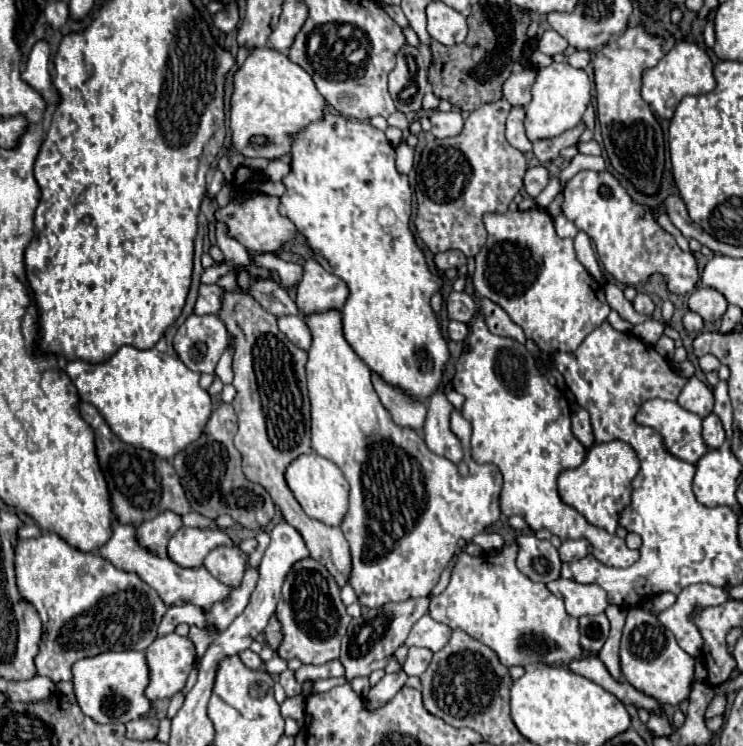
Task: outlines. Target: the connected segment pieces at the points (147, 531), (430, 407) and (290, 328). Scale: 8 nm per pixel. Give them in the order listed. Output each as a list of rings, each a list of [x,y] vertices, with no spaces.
[[[163,512],[157,518],[143,522],[137,528],[139,546],[143,546],[145,550],[151,550],[151,554],[159,554],[159,558],[165,558],[167,542],[175,534],[175,530],[179,530],[179,526],[181,526],[181,518],[177,514]]]
[[[445,382],[433,392],[427,404],[427,422],[425,422],[425,444],[431,452],[459,464],[463,458],[461,442],[449,428],[449,416],[453,412],[451,402],[445,396]]]
[[[283,316],[279,318],[279,330],[291,340],[295,342],[299,348],[309,350],[311,348],[311,330],[305,324],[303,316]]]

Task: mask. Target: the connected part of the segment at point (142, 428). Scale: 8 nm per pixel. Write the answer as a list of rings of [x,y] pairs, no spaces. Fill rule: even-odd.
[[[123,346],[117,354],[103,364],[89,364],[83,360],[69,362],[67,374],[77,386],[77,392],[83,402],[91,402],[107,420],[111,430],[123,438],[123,442],[131,446],[143,446],[143,450],[151,450],[155,456],[163,460],[175,458],[183,446],[189,446],[203,434],[203,426],[207,426],[207,418],[213,412],[213,402],[207,390],[199,386],[199,374],[189,370],[177,356],[161,354],[155,348],[137,350],[133,346]]]

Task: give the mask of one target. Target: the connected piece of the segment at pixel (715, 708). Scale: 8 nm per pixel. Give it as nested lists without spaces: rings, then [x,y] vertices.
[[[715,696],[713,702],[709,704],[707,712],[705,712],[705,718],[709,720],[709,718],[713,718],[713,716],[717,716],[717,714],[723,714],[723,712],[725,712],[725,702],[727,702],[725,696]]]

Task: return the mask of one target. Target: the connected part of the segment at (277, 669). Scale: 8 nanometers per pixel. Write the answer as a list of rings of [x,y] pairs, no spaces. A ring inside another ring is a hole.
[[[275,654],[269,662],[265,662],[265,668],[269,674],[281,674],[283,670],[287,670],[287,660],[279,658],[279,654]]]

